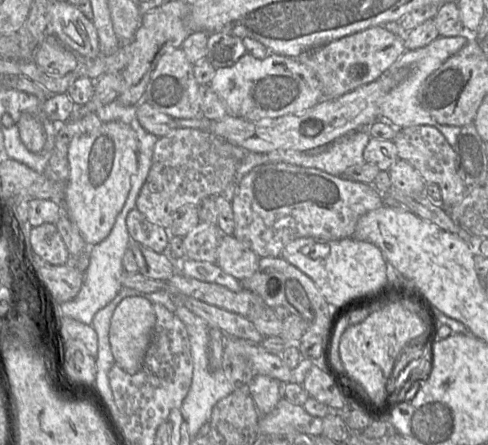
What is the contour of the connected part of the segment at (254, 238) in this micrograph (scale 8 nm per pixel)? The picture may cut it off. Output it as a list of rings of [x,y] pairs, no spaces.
[[[277,162],[258,165],[244,175],[231,205],[235,221],[233,235],[259,258],[265,258],[281,256],[284,247],[298,238],[332,241],[352,237],[358,220],[384,204],[381,193],[372,185],[334,176],[317,168]]]

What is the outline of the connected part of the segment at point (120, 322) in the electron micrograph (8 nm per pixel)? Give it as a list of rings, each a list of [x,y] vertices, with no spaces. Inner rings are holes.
[[[144,296],[125,297],[115,308],[110,322],[109,341],[115,364],[128,374],[135,374],[140,369],[155,321],[153,303]]]

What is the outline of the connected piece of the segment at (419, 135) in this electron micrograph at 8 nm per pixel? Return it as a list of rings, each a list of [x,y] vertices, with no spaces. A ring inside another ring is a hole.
[[[430,125],[397,129],[393,142],[399,159],[411,164],[427,184],[434,183],[440,187],[442,208],[450,215],[451,208],[462,200],[466,187],[456,171],[454,148],[438,129]]]

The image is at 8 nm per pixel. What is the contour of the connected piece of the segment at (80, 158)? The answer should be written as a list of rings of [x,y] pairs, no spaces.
[[[121,121],[104,122],[97,130],[93,131],[92,133],[88,135],[82,135],[80,137],[75,137],[74,139],[72,139],[68,146],[67,156],[68,156],[68,164],[69,164],[69,177],[65,185],[63,206],[66,209],[66,214],[77,226],[84,241],[88,244],[89,247],[94,246],[102,242],[109,235],[109,233],[111,232],[114,226],[116,217],[122,210],[125,201],[127,199],[127,196],[129,194],[131,188],[132,176],[137,171],[138,145],[137,145],[136,134],[134,130],[124,122]]]

